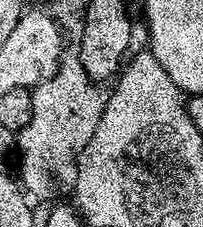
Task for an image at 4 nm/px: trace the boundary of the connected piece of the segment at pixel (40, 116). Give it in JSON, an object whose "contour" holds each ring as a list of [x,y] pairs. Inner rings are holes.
{"contour":[[[62,54],[57,65],[57,72],[50,79],[32,88],[31,121],[22,131],[16,132],[17,149],[19,152],[19,167],[21,163],[20,182],[26,192],[32,193],[34,198],[49,197],[53,193],[53,186],[72,188],[77,182],[77,162],[87,145],[91,141],[91,133],[95,133],[95,125],[99,125],[99,117],[103,117],[107,91],[100,82],[90,79],[83,69],[81,60],[76,54]]]}

